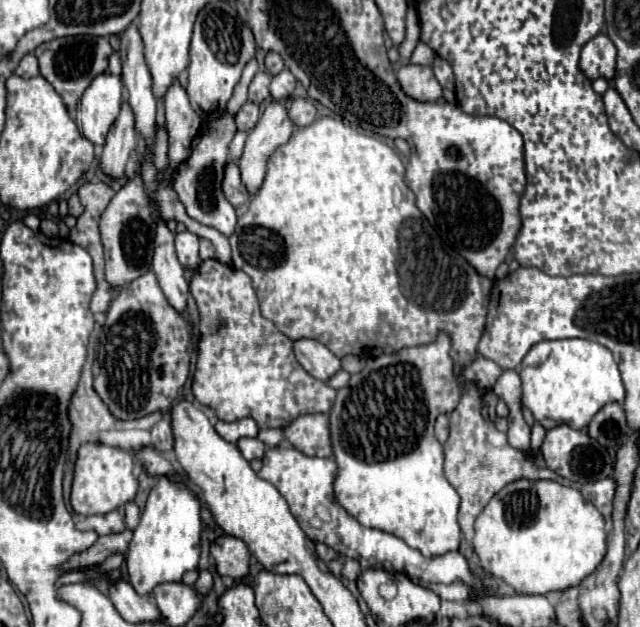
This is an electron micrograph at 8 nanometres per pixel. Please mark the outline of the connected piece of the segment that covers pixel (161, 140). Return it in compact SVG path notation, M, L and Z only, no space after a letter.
M158 128L158 134L156 134L156 146L154 146L154 162L156 162L156 168L162 170L166 168L168 164L168 136L166 136L166 130L164 128Z

